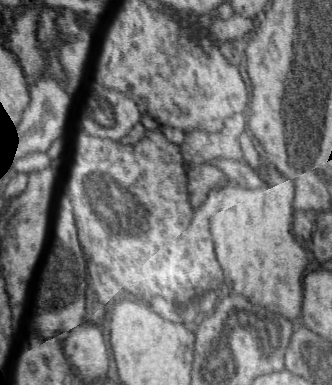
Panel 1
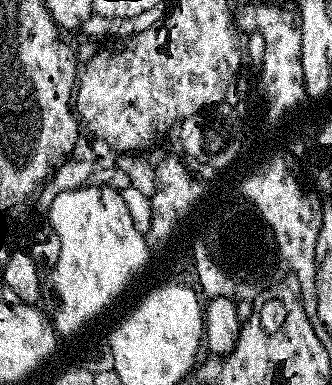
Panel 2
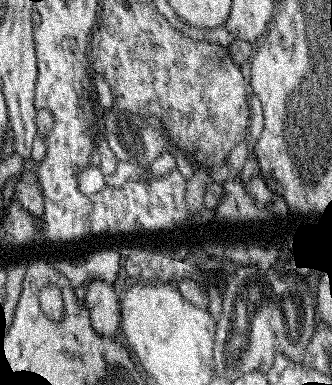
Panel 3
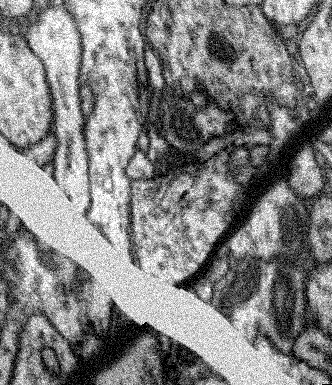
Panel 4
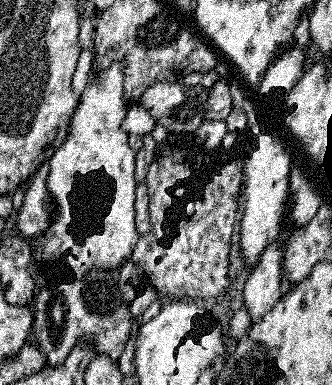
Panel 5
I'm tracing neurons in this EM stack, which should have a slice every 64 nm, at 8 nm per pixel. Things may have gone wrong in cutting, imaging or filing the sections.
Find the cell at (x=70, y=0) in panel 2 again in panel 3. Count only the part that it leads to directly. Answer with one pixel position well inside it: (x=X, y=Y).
(x=252, y=10)

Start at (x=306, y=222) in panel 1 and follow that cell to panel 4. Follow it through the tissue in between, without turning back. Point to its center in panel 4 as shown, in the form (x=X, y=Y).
(x=307, y=180)

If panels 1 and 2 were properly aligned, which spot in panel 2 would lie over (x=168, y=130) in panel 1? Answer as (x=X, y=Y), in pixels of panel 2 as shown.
(x=156, y=151)

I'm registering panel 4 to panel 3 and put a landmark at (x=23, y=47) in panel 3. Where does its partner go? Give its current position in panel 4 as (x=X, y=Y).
(x=63, y=26)

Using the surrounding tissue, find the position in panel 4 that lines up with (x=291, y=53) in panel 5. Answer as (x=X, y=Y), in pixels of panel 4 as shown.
(x=49, y=35)

